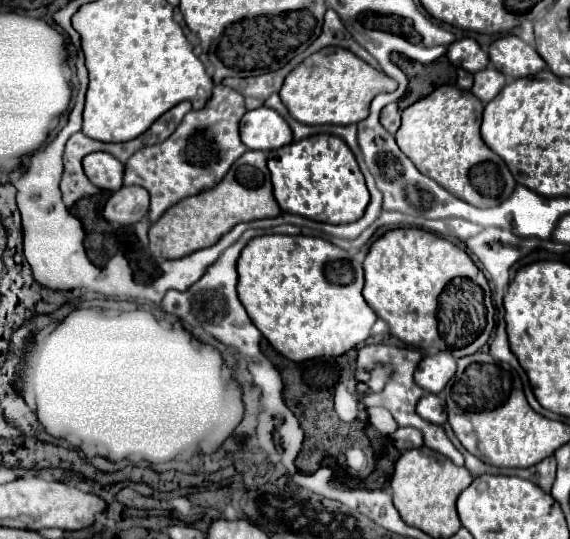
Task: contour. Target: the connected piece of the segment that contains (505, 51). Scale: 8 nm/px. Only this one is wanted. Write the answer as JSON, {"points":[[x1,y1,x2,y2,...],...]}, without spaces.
{"points":[[519,36,497,38,489,46,489,60,499,72,511,78,523,78,545,68,545,62,535,48,525,44]]}

